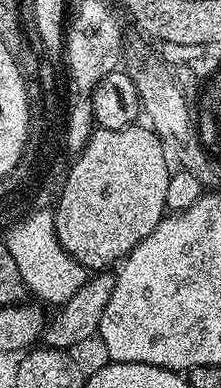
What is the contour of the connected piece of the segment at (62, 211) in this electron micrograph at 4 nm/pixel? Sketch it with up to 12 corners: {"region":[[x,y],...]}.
{"region":[[149,126],[94,127],[57,237],[109,270],[155,230],[171,163]]}

